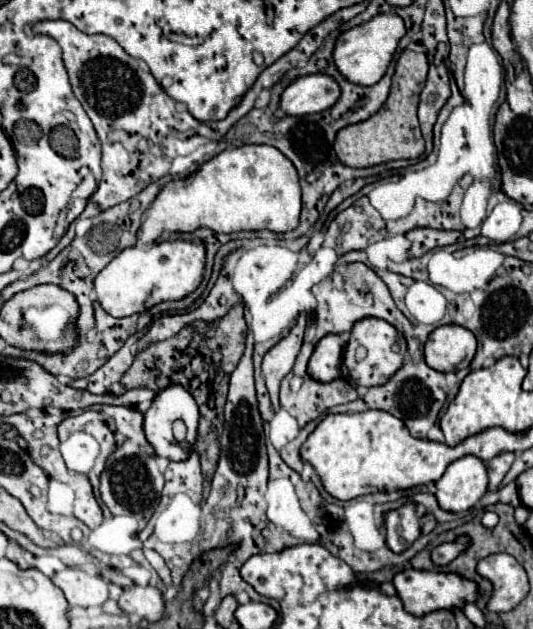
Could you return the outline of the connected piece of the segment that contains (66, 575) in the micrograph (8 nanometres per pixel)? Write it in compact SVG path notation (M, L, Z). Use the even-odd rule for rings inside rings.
M67 567L53 577L53 583L65 593L69 605L99 607L109 597L109 583L101 577L89 575L77 567Z

